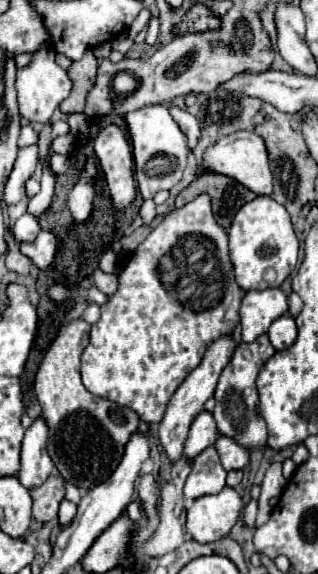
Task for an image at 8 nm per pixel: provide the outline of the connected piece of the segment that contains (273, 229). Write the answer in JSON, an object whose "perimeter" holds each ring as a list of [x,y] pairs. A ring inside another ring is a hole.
{"perimeter":[[[256,196],[254,200],[246,202],[246,206],[238,210],[238,214],[234,214],[234,222],[228,230],[228,240],[236,282],[244,292],[268,288],[268,284],[262,280],[266,268],[276,270],[276,282],[272,286],[280,286],[296,268],[300,242],[294,234],[290,214],[286,214],[286,208],[274,202],[270,196]]]}

